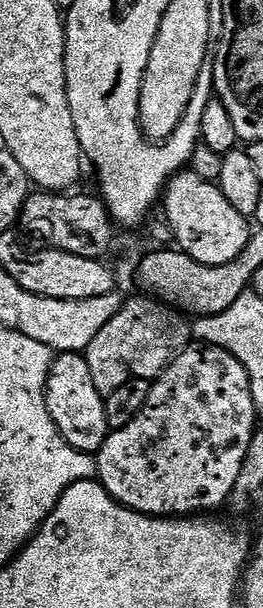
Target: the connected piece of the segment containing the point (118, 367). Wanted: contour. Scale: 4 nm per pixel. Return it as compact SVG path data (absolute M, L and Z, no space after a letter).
M137 297L141 298L133 298L130 302L128 299L121 311L108 324L103 324L103 332L99 332L83 351L91 368L91 380L95 380L95 388L99 388L103 396L115 392L115 388L127 384L127 380L156 380L190 345L191 326L186 315L152 297Z

